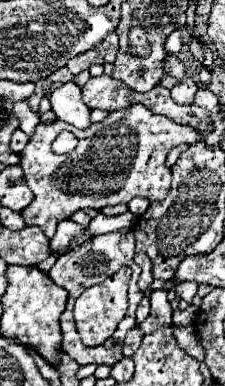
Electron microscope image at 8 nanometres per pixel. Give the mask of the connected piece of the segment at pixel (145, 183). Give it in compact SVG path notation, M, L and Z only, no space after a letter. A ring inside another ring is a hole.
M132 104L130 108L122 108L122 110L114 110L110 112L102 122L96 122L92 126L88 126L86 130L78 130L62 120L56 120L52 124L38 124L34 130L34 136L30 138L28 146L24 148L24 152L20 154L20 164L26 176L26 182L30 186L30 190L34 192L34 200L30 206L26 206L20 214L24 218L24 222L28 226L40 226L42 232L52 238L56 232L58 222L70 218L76 210L80 208L96 208L102 210L104 206L114 206L114 204L128 204L134 196L144 196L150 202L154 200L164 200L168 196L170 190L170 168L166 166L166 156L174 146L180 144L194 144L202 140L202 132L198 132L196 128L178 124L174 120L170 120L168 116L158 116L154 112L150 112L146 106L142 104ZM62 130L70 130L72 134L76 134L78 138L78 146L64 156L58 156L52 152L52 142L56 140L56 136Z

